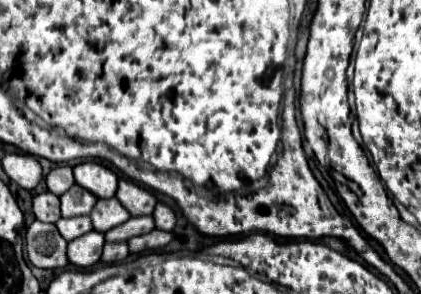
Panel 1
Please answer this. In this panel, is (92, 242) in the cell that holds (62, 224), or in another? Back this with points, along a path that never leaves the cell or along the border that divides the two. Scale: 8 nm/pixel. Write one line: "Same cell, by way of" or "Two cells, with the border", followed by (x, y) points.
Two cells, with the border (68, 242), (77, 240), (79, 237), (82, 237), (83, 235), (86, 235), (87, 233), (90, 233), (93, 230)

